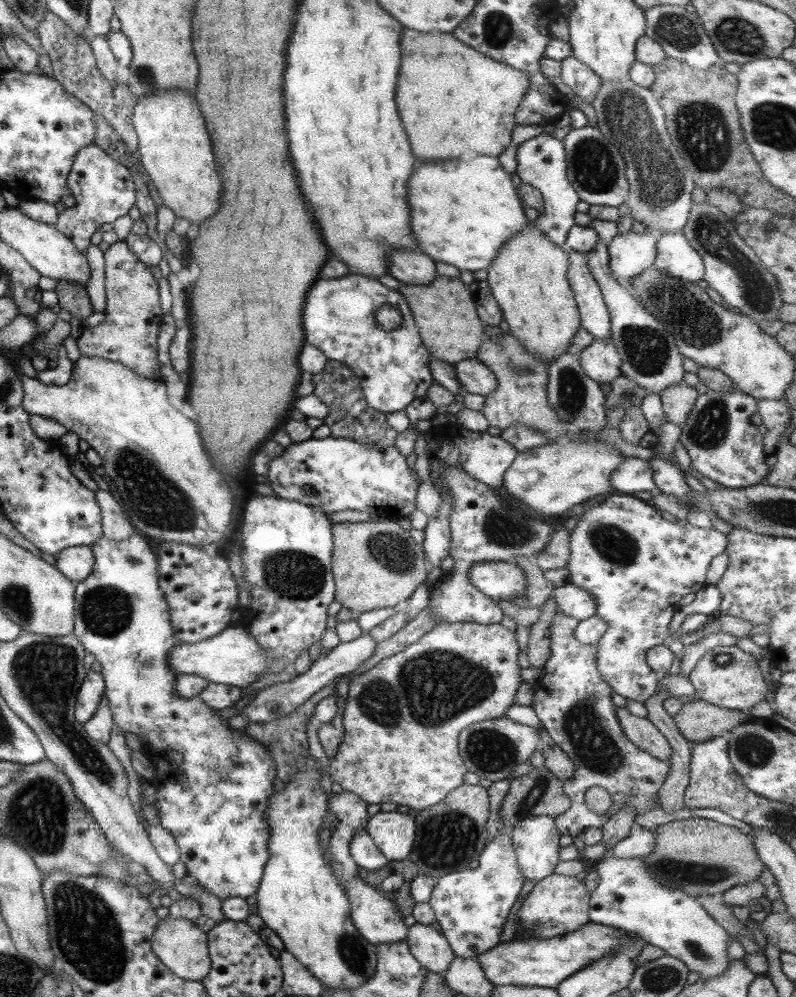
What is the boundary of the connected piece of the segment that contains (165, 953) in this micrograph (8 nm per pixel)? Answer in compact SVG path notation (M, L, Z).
M167 915L163 920L158 920L150 946L159 962L162 962L163 966L166 966L175 976L189 981L199 981L210 969L206 943L206 934L201 932L193 921L185 918L171 918Z

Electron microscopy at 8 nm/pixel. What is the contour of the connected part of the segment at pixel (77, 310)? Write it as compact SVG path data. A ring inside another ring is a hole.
M59 279L55 280L54 292L58 298L60 309L69 312L73 318L79 318L84 324L84 319L92 313L85 288L81 288L73 282Z

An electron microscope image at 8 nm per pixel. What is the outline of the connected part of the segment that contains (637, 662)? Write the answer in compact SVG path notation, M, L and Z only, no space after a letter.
M609 494L605 500L585 510L570 534L567 542L567 568L569 580L577 587L591 593L595 599L595 615L607 622L603 636L599 638L595 662L597 671L611 692L626 700L644 703L657 689L658 676L646 664L646 652L651 647L665 643L670 634L667 624L671 614L677 611L680 600L705 583L705 572L711 558L721 554L727 545L726 536L715 530L694 528L686 520L664 520L648 502L632 494Z

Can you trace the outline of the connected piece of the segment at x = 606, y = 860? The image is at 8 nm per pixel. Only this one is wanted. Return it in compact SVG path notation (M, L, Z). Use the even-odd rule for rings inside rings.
M605 856L597 863L597 887L590 892L588 919L601 926L611 926L639 936L646 944L663 950L697 972L701 981L715 978L727 970L727 932L717 925L695 897L683 894L679 887L667 888L651 878L643 857L613 858Z

